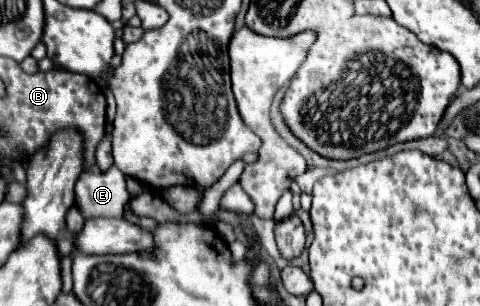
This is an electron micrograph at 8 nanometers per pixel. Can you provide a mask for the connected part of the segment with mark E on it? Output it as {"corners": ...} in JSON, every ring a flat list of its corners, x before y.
{"corners":[[92,165,76,181,76,207,82,211,84,219,122,217,128,199,126,177,116,167,100,171,98,165]]}

